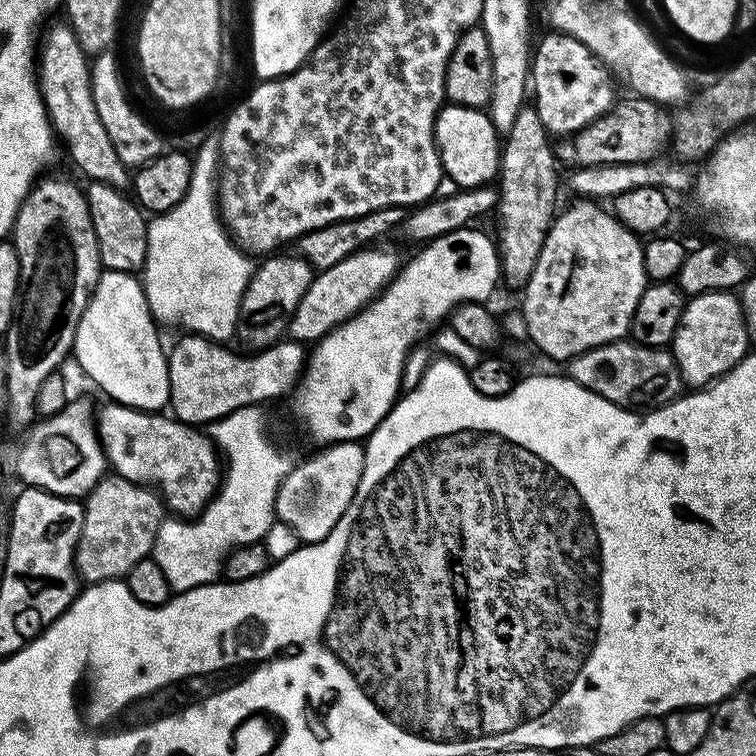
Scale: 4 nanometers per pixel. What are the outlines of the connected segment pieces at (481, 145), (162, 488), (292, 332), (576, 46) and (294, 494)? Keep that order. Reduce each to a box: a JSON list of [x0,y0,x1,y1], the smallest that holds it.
[[436,106,502,190],[98,402,222,518],[287,246,401,342],[530,30,614,138],[275,440,365,543]]

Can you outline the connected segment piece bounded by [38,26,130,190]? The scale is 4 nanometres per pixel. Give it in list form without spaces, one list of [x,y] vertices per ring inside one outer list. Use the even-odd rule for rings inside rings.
[[[61,26],[45,38],[44,49],[38,52],[38,83],[48,107],[48,117],[57,137],[68,146],[69,158],[89,176],[89,181],[127,189],[130,168],[118,156],[118,150],[103,126],[103,118],[95,109],[90,60],[71,28]]]

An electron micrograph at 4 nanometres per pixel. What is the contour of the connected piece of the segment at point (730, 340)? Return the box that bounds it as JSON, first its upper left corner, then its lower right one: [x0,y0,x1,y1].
[670,292,750,390]

